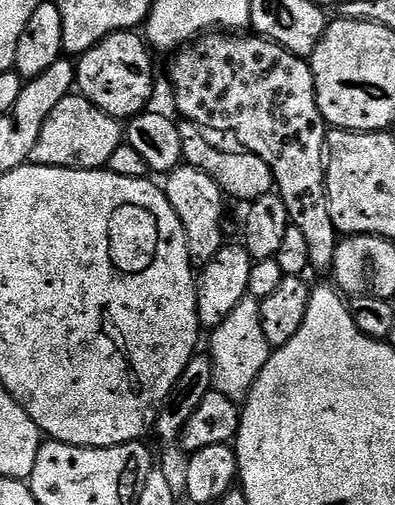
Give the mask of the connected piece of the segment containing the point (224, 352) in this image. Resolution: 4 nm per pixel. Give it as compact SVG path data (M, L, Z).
M244 297L226 320L211 332L210 337L208 355L212 359L213 390L226 395L231 401L243 402L272 354L262 330L260 301Z

